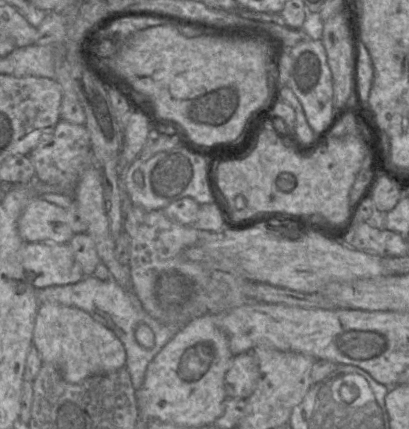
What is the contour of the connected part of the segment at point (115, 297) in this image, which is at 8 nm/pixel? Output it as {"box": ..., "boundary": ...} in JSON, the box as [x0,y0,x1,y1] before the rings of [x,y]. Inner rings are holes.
{"box":[37,276,183,390],"boundary":[[[85,276],[75,284],[48,286],[39,289],[37,290],[37,298],[39,303],[50,301],[79,308],[110,329],[124,345],[126,369],[130,374],[135,390],[141,388],[149,363],[183,326],[166,325],[155,320],[145,311],[131,289],[123,288],[111,278],[100,280],[93,276]],[[139,324],[146,324],[154,334],[154,345],[150,349],[140,346],[135,338],[135,331]]]}

